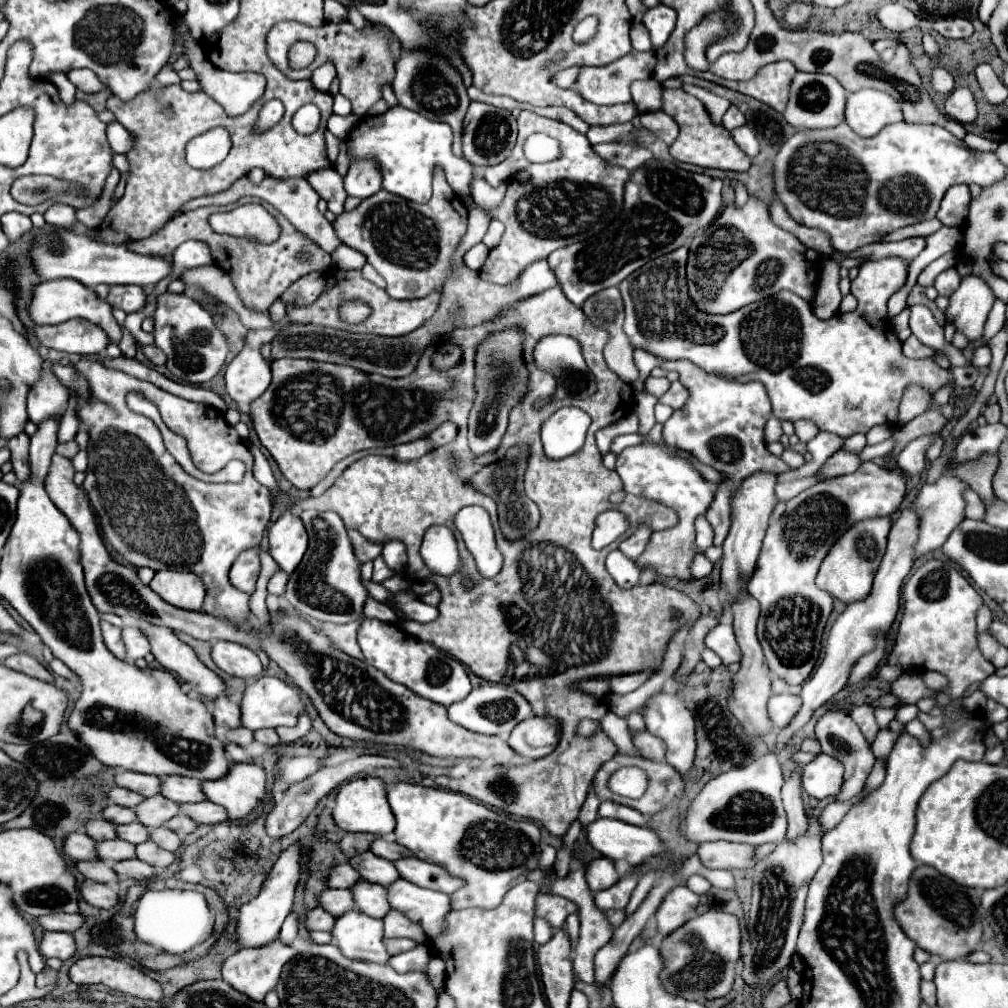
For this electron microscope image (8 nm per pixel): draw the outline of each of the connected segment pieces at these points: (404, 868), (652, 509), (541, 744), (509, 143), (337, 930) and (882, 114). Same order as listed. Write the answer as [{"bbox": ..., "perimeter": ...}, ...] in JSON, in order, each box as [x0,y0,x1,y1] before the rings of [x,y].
[{"bbox":[394,858,464,894],"perimeter":[[[402,858],[402,860],[396,860],[394,864],[402,878],[410,880],[412,884],[418,884],[420,888],[430,888],[430,890],[438,890],[444,894],[452,894],[454,890],[464,886],[464,882],[448,874],[446,868],[430,864],[430,862],[422,862],[418,858]]]},{"bbox":[616,496,678,530],"perimeter":[[[626,496],[620,508],[616,508],[628,516],[628,530],[634,530],[638,522],[646,522],[652,530],[666,530],[678,522],[674,510],[664,506],[662,502],[654,502],[642,496]]]},{"bbox":[508,716,560,760],"perimeter":[[[532,716],[532,718],[526,718],[524,722],[520,722],[512,730],[508,744],[522,758],[538,760],[538,758],[548,756],[556,748],[558,740],[560,740],[558,732],[560,730],[558,730],[556,720]]]},{"bbox":[462,102,518,166],"perimeter":[[[472,102],[464,118],[464,136],[462,136],[464,156],[470,158],[474,166],[500,164],[512,152],[516,144],[516,134],[518,134],[516,118],[508,110],[502,110],[484,102]]]},{"bbox":[332,910,390,964],"perimeter":[[[358,910],[340,916],[332,928],[332,944],[336,944],[346,958],[386,964],[390,954],[384,946],[382,920],[370,918]]]},{"bbox":[846,90,902,138],"perimeter":[[[860,90],[848,96],[846,102],[846,122],[848,126],[864,138],[878,134],[884,126],[902,122],[902,110],[894,98],[878,90]]]}]

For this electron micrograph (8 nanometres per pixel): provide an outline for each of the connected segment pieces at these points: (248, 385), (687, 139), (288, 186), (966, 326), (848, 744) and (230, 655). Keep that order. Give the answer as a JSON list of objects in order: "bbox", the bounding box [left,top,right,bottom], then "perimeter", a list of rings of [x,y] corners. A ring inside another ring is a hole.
[{"bbox":[226,328,278,415],"perimeter":[[[274,328],[250,330],[242,352],[226,366],[226,392],[238,402],[240,412],[250,415],[248,404],[270,386],[270,364],[262,358],[260,346],[278,334]]]},{"bbox":[662,90,750,172],"perimeter":[[[666,90],[666,92],[662,92],[662,110],[666,114],[670,114],[680,126],[680,136],[670,146],[670,154],[678,162],[696,164],[702,168],[732,170],[732,172],[746,172],[750,168],[750,158],[746,158],[746,154],[742,154],[742,150],[730,138],[730,132],[726,128],[712,124],[708,112],[704,110],[704,106],[700,104],[698,98],[690,96],[684,90]]]},{"bbox":[182,176,342,252],"perimeter":[[[244,176],[244,178],[236,180],[236,182],[232,184],[232,188],[228,188],[228,190],[224,190],[224,192],[220,192],[220,194],[214,194],[214,196],[196,198],[196,200],[188,202],[182,210],[192,210],[192,208],[200,208],[200,206],[210,206],[210,204],[214,204],[214,206],[232,204],[232,202],[236,202],[236,200],[242,198],[242,196],[258,196],[258,198],[270,202],[274,208],[278,208],[278,210],[290,220],[290,224],[292,224],[302,236],[314,240],[314,242],[316,242],[322,250],[326,250],[326,252],[334,252],[334,250],[342,244],[342,242],[338,240],[338,236],[336,236],[332,224],[330,224],[330,222],[324,218],[324,214],[318,210],[318,200],[320,200],[320,196],[318,196],[310,186],[306,186],[306,182],[302,182],[300,178],[274,180],[274,178],[266,176],[260,186],[252,186],[252,182]]]},{"bbox":[946,276,996,342],"perimeter":[[[964,276],[958,290],[950,296],[946,308],[946,320],[950,320],[958,332],[962,332],[970,342],[984,336],[984,324],[996,296],[980,276]]]},{"bbox":[814,710,874,800],"perimeter":[[[826,710],[820,720],[816,722],[814,734],[822,746],[822,752],[828,756],[836,756],[844,768],[846,768],[846,776],[844,776],[844,788],[842,792],[836,796],[836,800],[852,800],[858,798],[864,786],[864,780],[868,778],[872,766],[874,766],[874,754],[870,744],[866,742],[866,738],[862,736],[860,728],[856,726],[856,722],[846,714],[846,712],[838,712],[838,710]]]},{"bbox":[212,641,262,678],"perimeter":[[[219,641],[212,646],[212,660],[220,670],[224,670],[230,676],[248,678],[262,674],[262,664],[258,660],[258,654],[234,642]]]}]

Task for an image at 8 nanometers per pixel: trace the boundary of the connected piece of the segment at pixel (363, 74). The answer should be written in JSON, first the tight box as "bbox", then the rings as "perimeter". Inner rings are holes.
{"bbox":[266,22,396,116],"perimeter":[[[278,22],[266,36],[266,50],[272,63],[290,80],[306,80],[312,78],[312,72],[322,66],[322,62],[332,60],[340,78],[340,94],[352,102],[352,112],[364,116],[376,100],[382,98],[382,88],[394,80],[394,66],[396,60],[390,52],[392,46],[392,32],[382,24],[368,24],[364,30],[358,30],[352,22],[324,22],[322,26],[308,26],[302,22]],[[310,40],[318,42],[318,56],[304,70],[292,70],[289,66],[288,51],[290,42]]]}

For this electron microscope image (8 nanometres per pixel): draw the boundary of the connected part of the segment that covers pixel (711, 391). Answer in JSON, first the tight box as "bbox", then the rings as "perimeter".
{"bbox":[662,360,792,546],"perimeter":[[[670,360],[662,364],[664,370],[680,372],[680,382],[688,388],[690,398],[664,422],[664,442],[668,446],[692,452],[700,462],[710,464],[722,474],[722,482],[716,488],[714,502],[706,510],[706,518],[714,528],[714,544],[722,546],[730,530],[730,498],[738,490],[742,480],[754,472],[782,474],[792,470],[782,458],[772,456],[764,444],[764,424],[772,416],[772,406],[762,382],[736,382],[726,376],[708,374],[690,360]]]}

